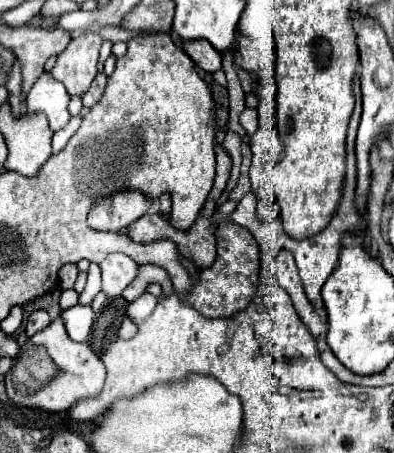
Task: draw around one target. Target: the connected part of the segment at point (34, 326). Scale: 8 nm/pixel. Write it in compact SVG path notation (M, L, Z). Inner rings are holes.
M34 311L30 317L28 317L28 323L26 323L26 335L32 337L34 333L46 329L50 325L50 315L46 311Z

